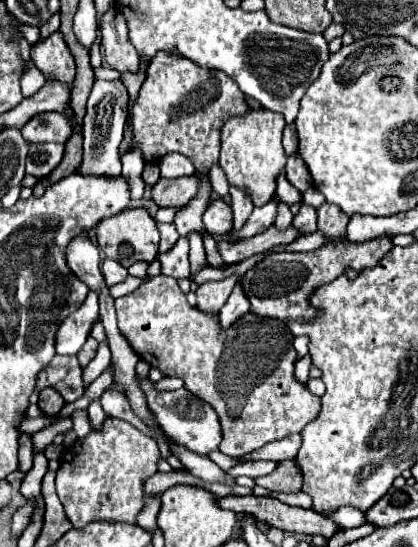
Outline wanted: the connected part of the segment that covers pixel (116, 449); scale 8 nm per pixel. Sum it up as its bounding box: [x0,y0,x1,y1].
[57,417,161,529]

